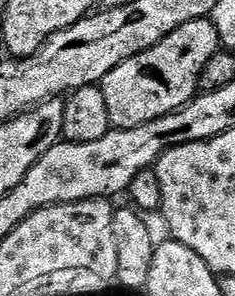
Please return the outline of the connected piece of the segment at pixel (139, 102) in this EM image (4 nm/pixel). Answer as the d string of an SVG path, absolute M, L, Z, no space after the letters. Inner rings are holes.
M207 18L184 22L180 30L172 30L172 34L156 42L156 46L120 62L120 66L109 72L100 85L111 125L114 128L135 128L183 108L199 91L208 58L219 50L218 31L213 19Z

